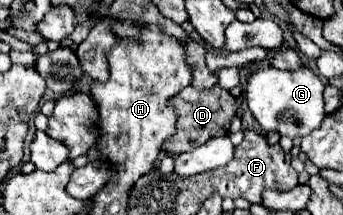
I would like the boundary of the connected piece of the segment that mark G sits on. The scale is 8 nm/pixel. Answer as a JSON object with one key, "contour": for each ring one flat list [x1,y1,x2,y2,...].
{"contour":[[263,67,255,69,247,77,245,97,253,117,257,119,265,133,277,131,279,135,287,137,305,137,313,129,317,129,325,119,323,89,325,89,323,81,309,67,301,67,295,71]]}

